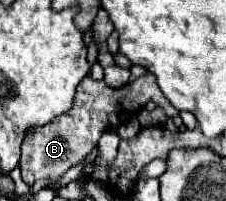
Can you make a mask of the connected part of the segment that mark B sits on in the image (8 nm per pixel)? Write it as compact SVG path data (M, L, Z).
M145 73L137 81L127 83L119 89L109 87L105 81L95 81L89 75L83 77L81 83L77 85L77 91L73 97L73 107L67 113L59 115L55 121L47 123L45 127L35 129L31 135L25 137L25 141L21 145L23 181L27 185L33 185L39 179L57 183L65 175L67 169L81 165L87 159L87 155L95 149L103 131L119 129L119 125L125 125L127 121L131 121L151 99L155 103L163 103L163 111L169 117L179 115L179 111L163 97L163 93L159 93L159 85L157 85L155 77L151 77L151 73Z

